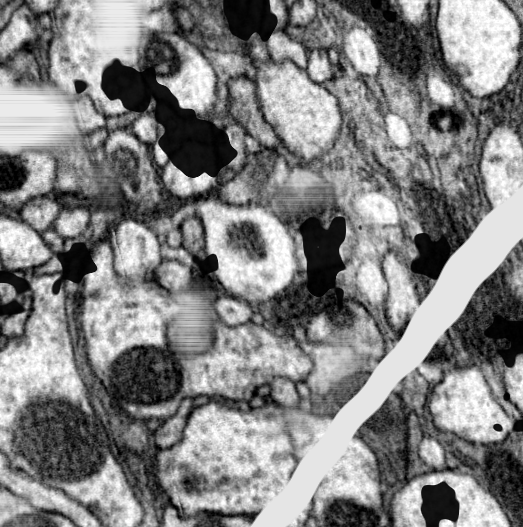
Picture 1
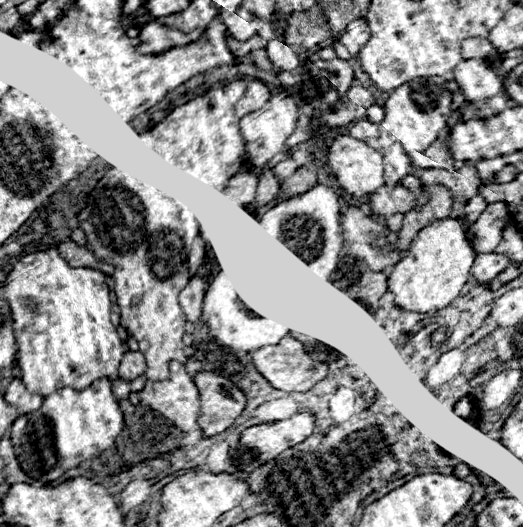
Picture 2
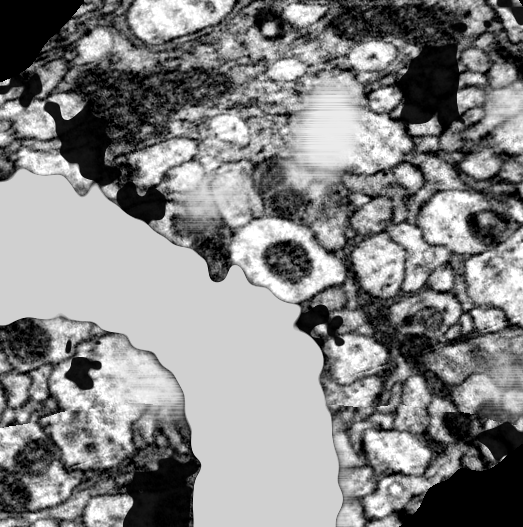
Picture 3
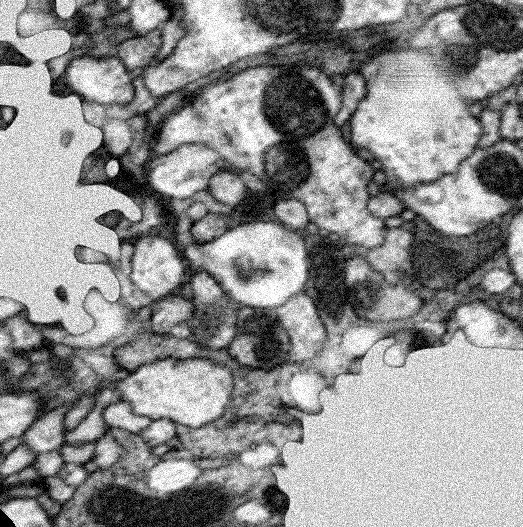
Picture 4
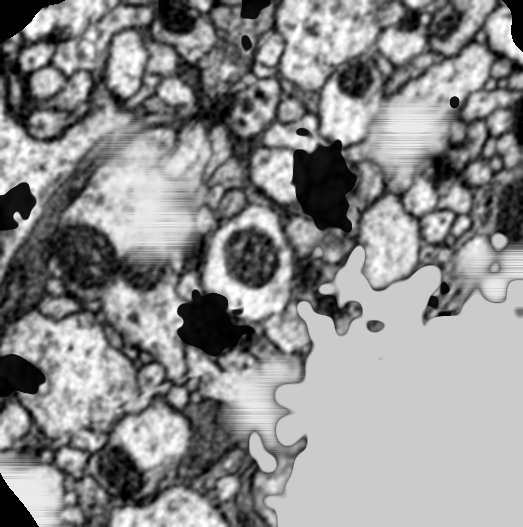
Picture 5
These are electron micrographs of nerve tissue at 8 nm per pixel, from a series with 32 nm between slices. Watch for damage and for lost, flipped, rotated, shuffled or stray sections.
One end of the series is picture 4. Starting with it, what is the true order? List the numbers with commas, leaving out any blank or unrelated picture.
4, 1, 3, 2, 5

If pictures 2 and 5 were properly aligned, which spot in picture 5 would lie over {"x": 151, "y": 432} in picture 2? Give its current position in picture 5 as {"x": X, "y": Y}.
{"x": 221, "y": 425}

